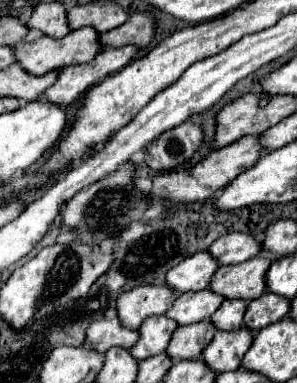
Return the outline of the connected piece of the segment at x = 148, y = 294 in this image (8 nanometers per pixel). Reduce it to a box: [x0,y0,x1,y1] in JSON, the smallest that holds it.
[117,286,175,330]

